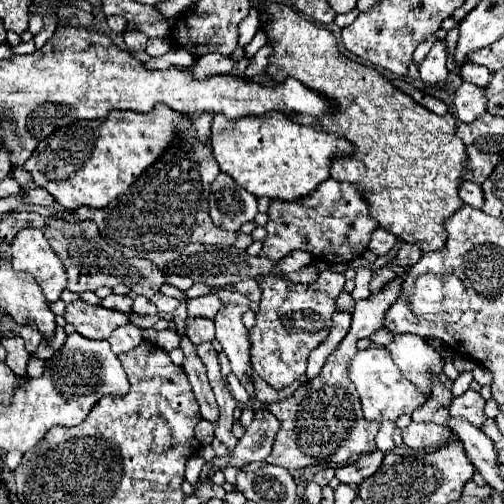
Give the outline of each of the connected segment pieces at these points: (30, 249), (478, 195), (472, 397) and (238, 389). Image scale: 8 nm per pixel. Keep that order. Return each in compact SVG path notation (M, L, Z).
M36 228L20 230L16 234L12 242L12 268L34 276L50 304L60 300L60 294L66 290L68 276L64 264Z
M462 182L460 188L460 198L464 204L470 204L474 208L482 208L484 206L484 192L478 184L474 182Z
M466 390L462 396L458 398L452 398L450 406L450 416L452 418L466 418L470 424L474 426L482 426L484 420L486 420L486 414L484 414L484 398L474 392L474 390Z
M232 372L227 376L227 381L233 397L243 404L247 403L250 397L245 388L240 384L239 380L236 378L236 376L234 376L234 374L232 374Z

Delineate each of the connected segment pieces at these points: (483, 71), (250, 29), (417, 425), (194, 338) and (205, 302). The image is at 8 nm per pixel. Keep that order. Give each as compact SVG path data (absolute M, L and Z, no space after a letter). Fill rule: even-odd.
M464 62L464 66L460 66L460 76L462 76L462 80L468 80L468 82L472 82L476 86L484 86L486 88L490 84L494 72L488 70L486 66Z
M252 8L250 14L248 14L240 24L238 24L240 46L246 46L246 44L252 40L252 36L256 34L256 30L260 28L260 20L258 20L258 16L260 16L260 12L258 12L256 8Z
M410 422L402 430L404 444L410 448L442 448L450 442L452 432L432 422Z
M188 318L186 320L186 334L192 344L212 342L214 340L214 322L208 318Z
M216 294L192 298L188 300L188 316L216 316L222 306L224 304Z

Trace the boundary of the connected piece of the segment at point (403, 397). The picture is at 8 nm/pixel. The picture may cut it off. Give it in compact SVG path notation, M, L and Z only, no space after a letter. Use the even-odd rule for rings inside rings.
M372 346L368 350L362 350L356 354L356 358L350 364L350 378L360 394L362 410L368 420L396 420L402 414L412 414L418 406L426 402L426 398L412 386L396 368L392 362L390 352L384 346Z

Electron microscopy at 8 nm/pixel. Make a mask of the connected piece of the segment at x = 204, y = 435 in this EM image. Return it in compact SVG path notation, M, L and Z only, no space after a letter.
M202 420L202 422L196 426L196 438L198 438L202 444L210 444L210 442L214 440L214 426L216 426L216 422Z

